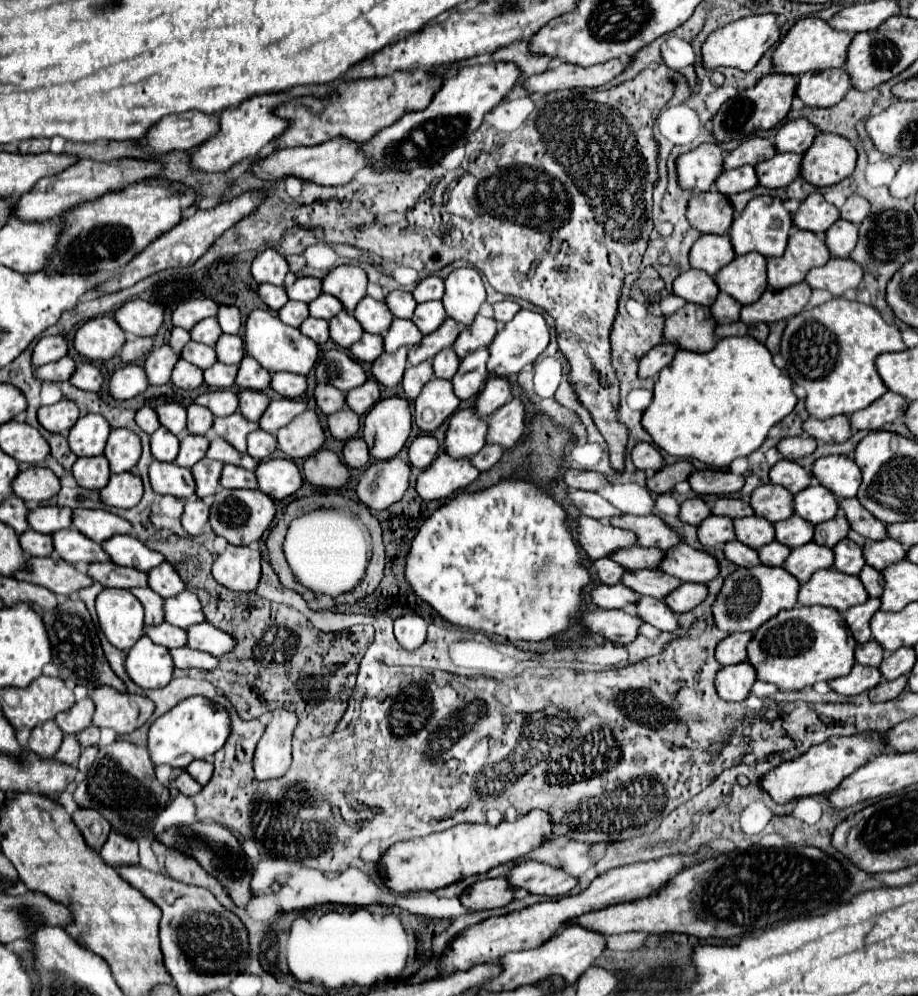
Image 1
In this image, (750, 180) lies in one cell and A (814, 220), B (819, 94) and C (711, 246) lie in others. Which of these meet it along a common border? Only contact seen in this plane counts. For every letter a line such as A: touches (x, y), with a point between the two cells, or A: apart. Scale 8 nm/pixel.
A: apart
B: apart
C: apart

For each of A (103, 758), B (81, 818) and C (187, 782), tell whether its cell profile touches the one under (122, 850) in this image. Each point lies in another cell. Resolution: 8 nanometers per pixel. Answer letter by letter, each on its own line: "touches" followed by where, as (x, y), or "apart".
A: touches (122, 834)
B: touches (106, 840)
C: apart

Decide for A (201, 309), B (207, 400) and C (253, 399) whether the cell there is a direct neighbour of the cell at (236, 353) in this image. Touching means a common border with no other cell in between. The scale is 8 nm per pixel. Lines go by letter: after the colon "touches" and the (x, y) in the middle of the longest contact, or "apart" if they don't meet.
A: apart
B: apart
C: apart

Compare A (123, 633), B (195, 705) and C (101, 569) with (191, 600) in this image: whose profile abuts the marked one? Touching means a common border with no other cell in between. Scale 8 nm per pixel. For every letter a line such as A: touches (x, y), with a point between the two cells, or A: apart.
A: apart
B: apart
C: apart

